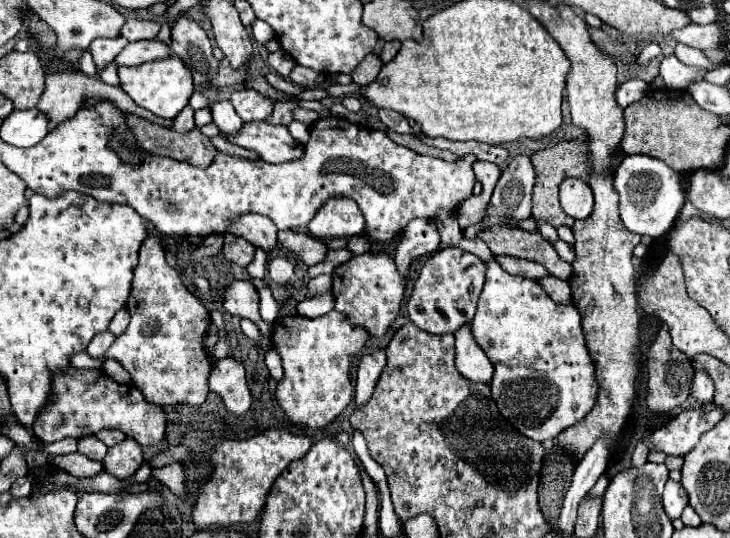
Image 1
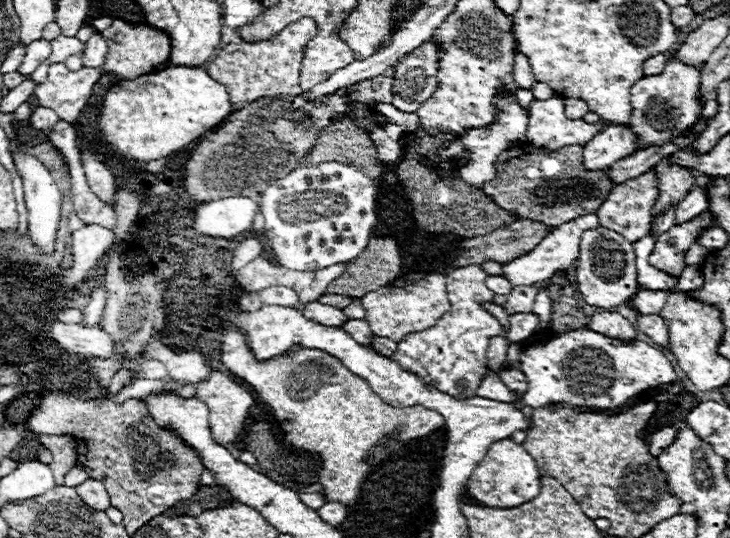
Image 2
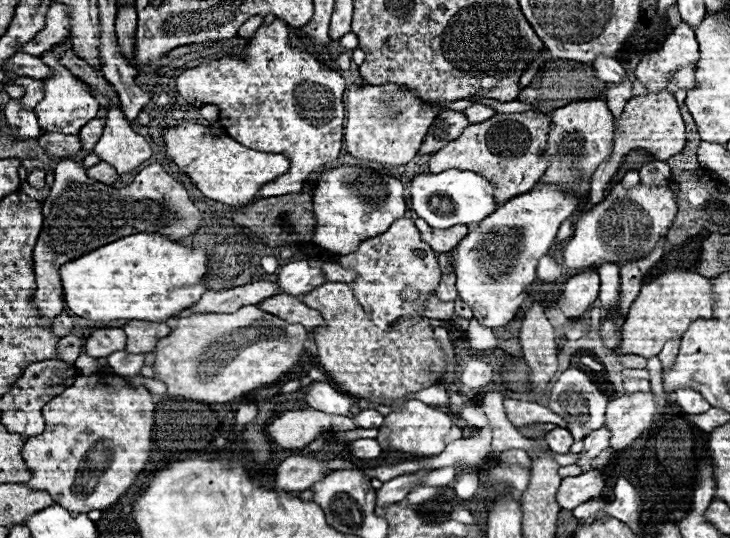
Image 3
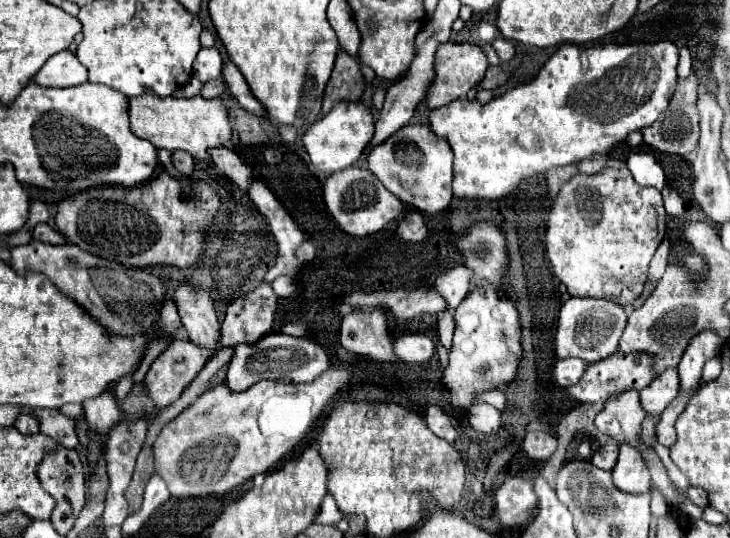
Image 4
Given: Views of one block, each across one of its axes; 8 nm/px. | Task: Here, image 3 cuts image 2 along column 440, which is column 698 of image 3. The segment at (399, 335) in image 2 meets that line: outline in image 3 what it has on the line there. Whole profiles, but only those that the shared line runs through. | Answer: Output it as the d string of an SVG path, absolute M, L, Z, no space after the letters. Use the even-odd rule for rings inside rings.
M668 272L652 282L644 284L638 298L630 306L626 322L622 326L620 350L622 354L638 354L644 358L658 356L666 340L674 334L688 330L692 320L712 316L712 284L708 278L694 272Z

